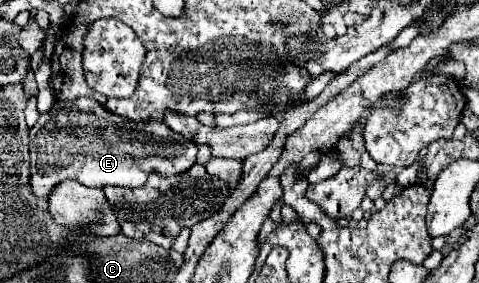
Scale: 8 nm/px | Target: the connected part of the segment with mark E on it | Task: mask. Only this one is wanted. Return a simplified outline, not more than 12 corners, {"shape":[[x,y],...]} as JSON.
{"shape":[[85,97],[29,131],[31,191],[141,187],[197,145]]}

